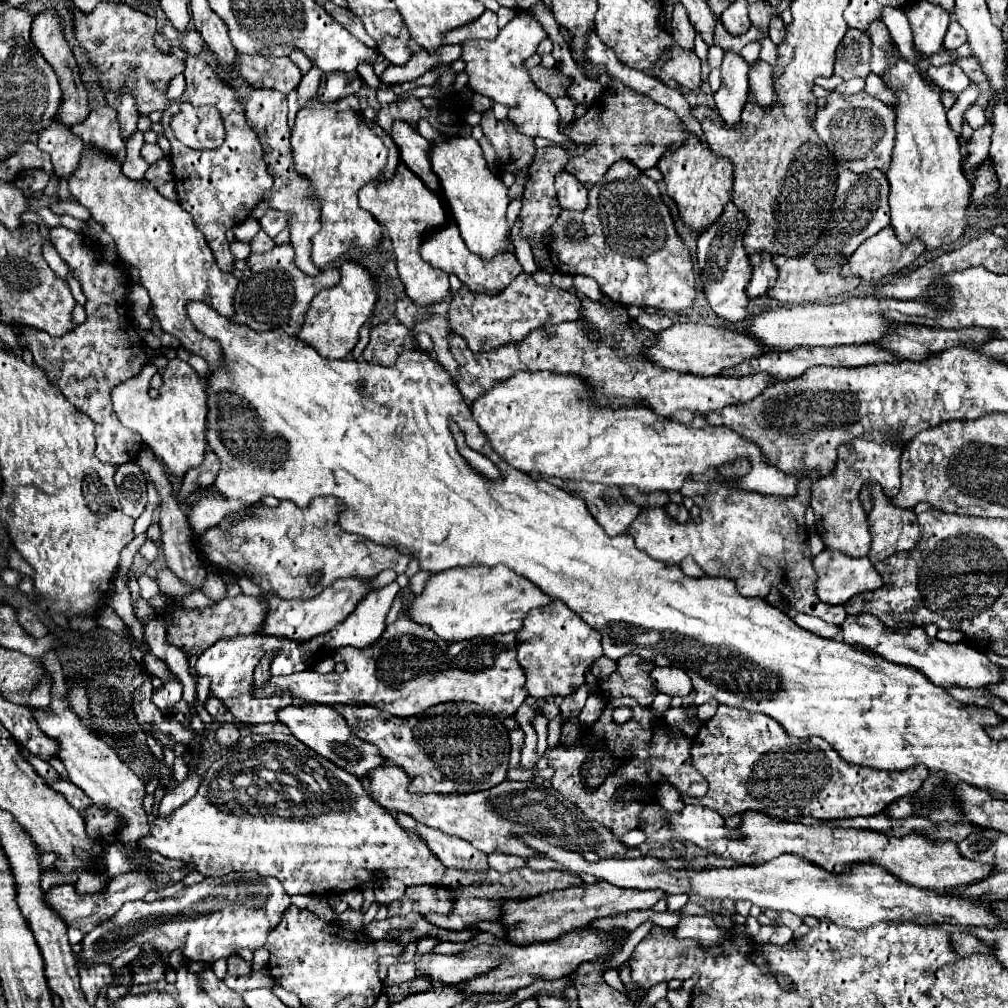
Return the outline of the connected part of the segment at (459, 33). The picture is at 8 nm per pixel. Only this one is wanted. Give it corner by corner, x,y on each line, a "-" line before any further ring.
485,10
477,20
473,20
471,24
465,24
461,28
453,28
449,32
443,34
443,42
445,44
461,44
463,40
469,38
495,38
497,36
497,14
491,10

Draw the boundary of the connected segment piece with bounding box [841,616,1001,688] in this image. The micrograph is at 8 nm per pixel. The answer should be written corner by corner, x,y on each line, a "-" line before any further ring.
857,616
857,618
847,618
843,628
843,640
867,648
871,652
877,652
889,662
897,664
907,664
911,668
919,668
933,684
937,686
971,686
971,688
983,688
987,684
995,684
1001,680
999,676
999,666
993,664
983,652
977,652
977,648
971,648
969,644
957,642
957,644
947,644
937,638
929,638
923,628
899,628
899,630
887,630
877,618
873,616

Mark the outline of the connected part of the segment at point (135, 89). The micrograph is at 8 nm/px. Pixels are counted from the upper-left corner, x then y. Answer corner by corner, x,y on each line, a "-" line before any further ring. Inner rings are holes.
125,2
121,4
99,4
91,14
75,10
77,22
75,32
79,44
87,50
87,56
97,64
103,82
111,82
111,88
129,90
141,114
151,114
153,110
165,110
169,100
165,96
167,84
179,72
183,72
185,62
173,54
161,54
153,46
153,36
157,32
157,22
145,12
133,10

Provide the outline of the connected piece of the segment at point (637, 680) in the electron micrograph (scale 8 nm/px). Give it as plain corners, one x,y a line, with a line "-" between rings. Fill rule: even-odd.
623,656
617,660
619,668
609,680
601,680
601,696
605,700
617,700
623,696
635,698
641,706
651,706
657,691
653,688
653,682
649,678
651,670
655,668
653,664
641,660
639,656

